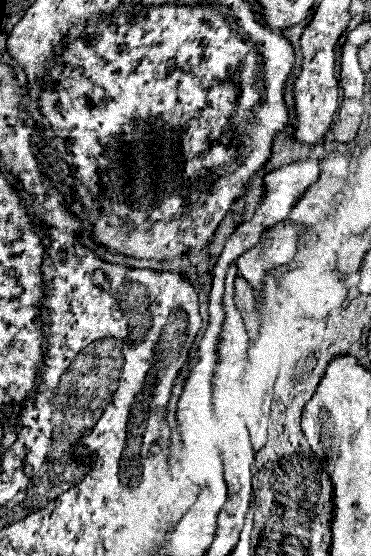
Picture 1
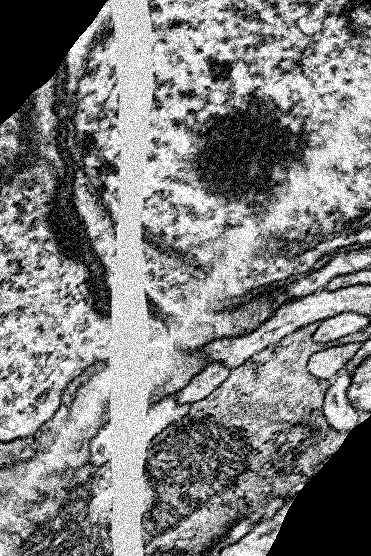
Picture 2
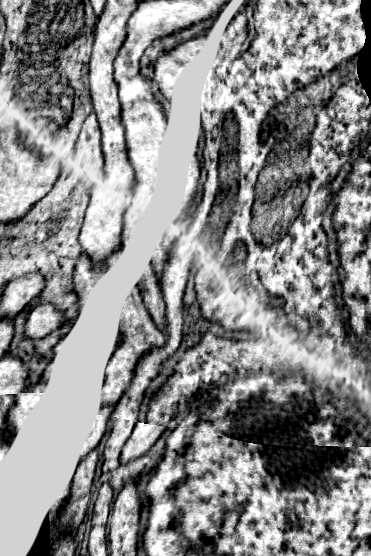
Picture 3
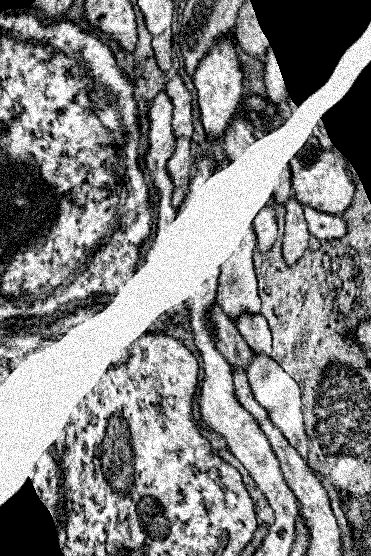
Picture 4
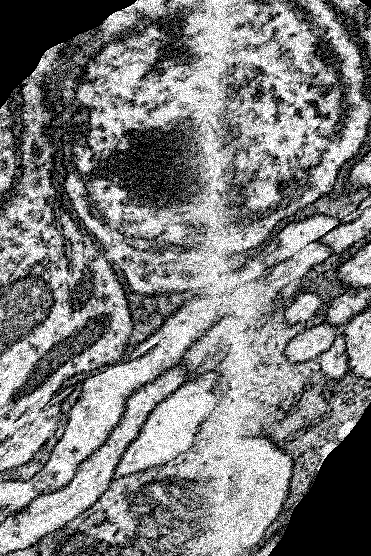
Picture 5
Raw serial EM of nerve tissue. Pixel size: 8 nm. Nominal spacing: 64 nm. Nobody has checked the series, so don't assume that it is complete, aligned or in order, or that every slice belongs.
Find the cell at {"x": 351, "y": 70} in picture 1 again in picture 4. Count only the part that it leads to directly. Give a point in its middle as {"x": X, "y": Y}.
{"x": 156, "y": 6}

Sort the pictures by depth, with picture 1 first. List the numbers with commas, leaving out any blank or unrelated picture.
1, 3, 5, 4, 2

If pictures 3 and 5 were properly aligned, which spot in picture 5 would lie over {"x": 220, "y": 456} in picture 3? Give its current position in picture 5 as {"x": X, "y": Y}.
{"x": 264, "y": 168}

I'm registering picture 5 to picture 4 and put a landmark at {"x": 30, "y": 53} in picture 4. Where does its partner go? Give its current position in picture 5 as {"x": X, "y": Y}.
{"x": 339, "y": 91}

